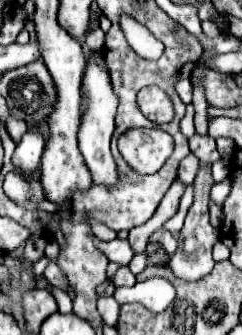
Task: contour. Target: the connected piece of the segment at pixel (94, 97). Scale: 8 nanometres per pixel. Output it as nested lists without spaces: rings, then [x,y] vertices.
[[[87,64],[87,70],[85,70],[85,76],[83,76],[83,88],[89,96],[89,106],[87,106],[87,112],[85,116],[81,116],[81,128],[79,128],[79,150],[85,158],[85,164],[91,172],[91,178],[93,178],[93,184],[103,184],[103,186],[117,186],[121,180],[119,176],[119,170],[117,170],[117,164],[113,160],[113,154],[111,154],[111,136],[113,136],[113,130],[115,130],[115,110],[117,110],[117,96],[113,94],[113,88],[111,88],[111,78],[109,78],[109,72],[105,72],[103,68],[95,66],[95,64]]]

